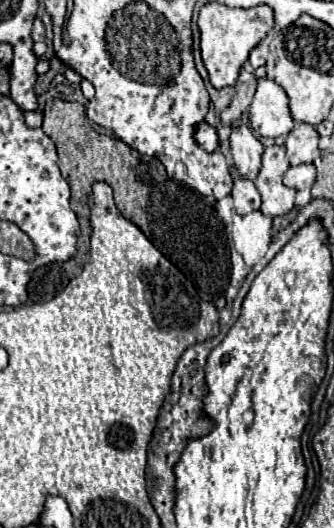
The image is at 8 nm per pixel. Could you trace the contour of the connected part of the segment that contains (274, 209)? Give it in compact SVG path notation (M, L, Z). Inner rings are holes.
M270 145L264 149L262 155L262 169L256 179L256 189L262 195L262 207L260 211L264 215L286 215L294 209L296 191L288 189L282 183L282 175L288 171L288 159L286 149L278 145Z

